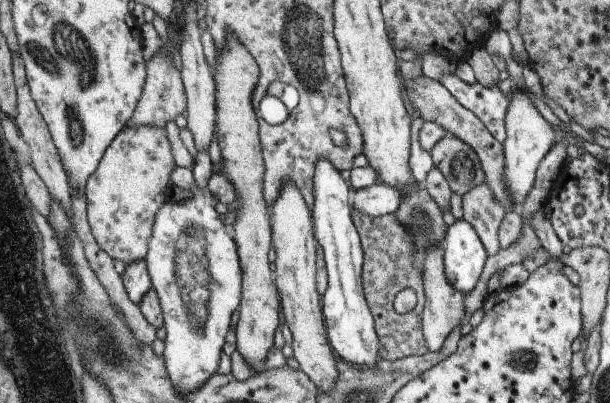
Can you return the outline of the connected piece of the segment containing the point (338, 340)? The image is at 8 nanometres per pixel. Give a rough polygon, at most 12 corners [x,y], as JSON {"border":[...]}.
{"border":[[328,160],[314,170],[314,234],[328,288],[328,342],[376,366],[380,338],[362,284],[352,191]]}

